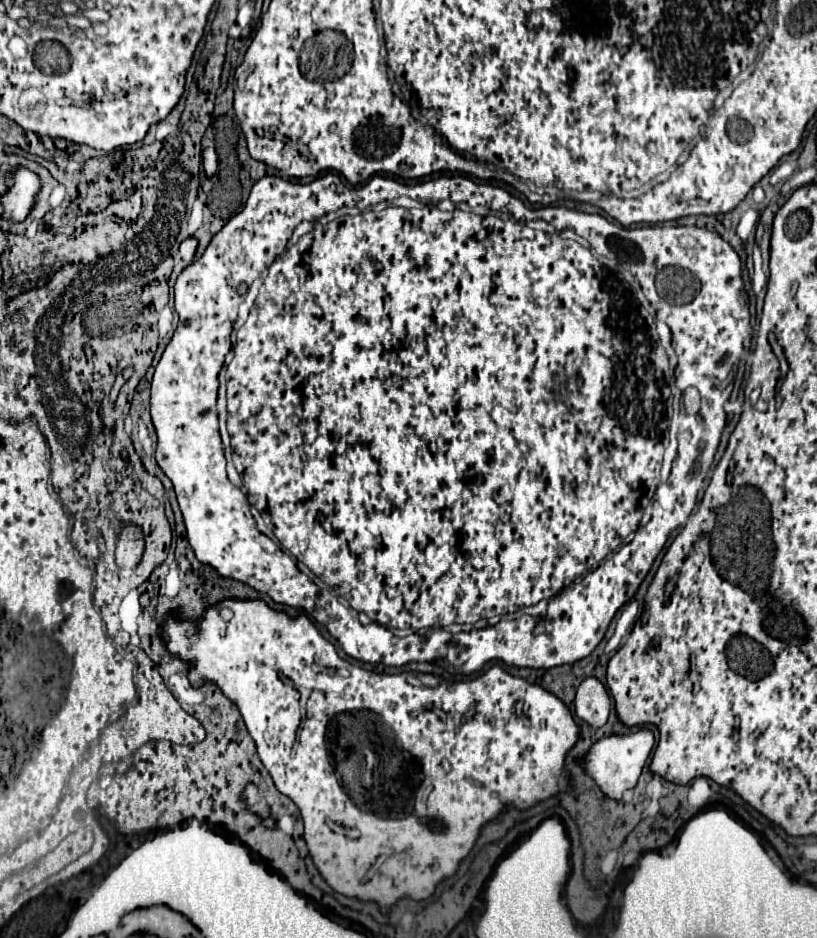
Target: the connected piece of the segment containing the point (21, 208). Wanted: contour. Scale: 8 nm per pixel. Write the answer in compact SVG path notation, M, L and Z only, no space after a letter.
M19 168L15 172L13 180L15 180L15 184L11 186L11 190L1 196L1 206L3 206L7 218L23 220L29 214L29 210L33 208L35 194L39 190L39 178L33 172L29 172L27 168Z

